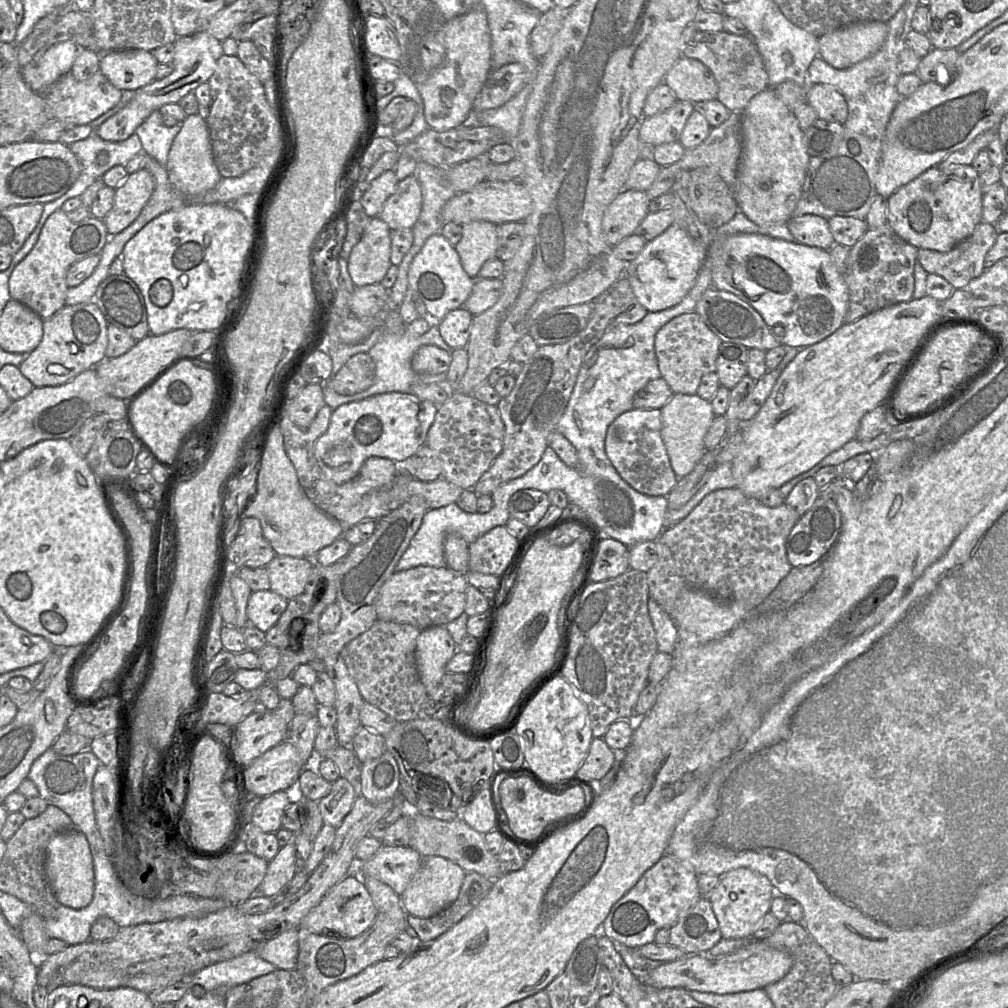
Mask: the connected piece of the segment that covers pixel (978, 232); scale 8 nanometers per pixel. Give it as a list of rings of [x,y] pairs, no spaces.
[[[979,223],[973,233],[948,252],[938,252],[930,249],[918,249],[916,261],[928,274],[937,274],[949,282],[956,290],[962,289],[969,282],[979,277],[985,271],[985,256],[994,245],[998,232],[995,225]]]

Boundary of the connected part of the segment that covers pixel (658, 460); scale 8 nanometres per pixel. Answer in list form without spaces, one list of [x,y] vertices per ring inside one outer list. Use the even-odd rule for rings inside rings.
[[[632,409],[618,416],[608,427],[605,451],[622,479],[636,491],[648,496],[667,496],[677,484],[662,439],[660,409]]]

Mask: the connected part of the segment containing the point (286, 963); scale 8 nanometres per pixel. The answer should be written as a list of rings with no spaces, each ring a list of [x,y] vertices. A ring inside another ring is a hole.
[[[298,929],[283,931],[262,943],[254,952],[277,969],[294,970],[298,957]]]

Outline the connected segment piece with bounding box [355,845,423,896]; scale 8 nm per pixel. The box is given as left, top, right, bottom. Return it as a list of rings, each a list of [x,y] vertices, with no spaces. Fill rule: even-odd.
[[[384,846],[369,860],[358,863],[355,870],[360,876],[372,876],[390,886],[399,896],[404,892],[421,867],[423,856],[409,846]]]

